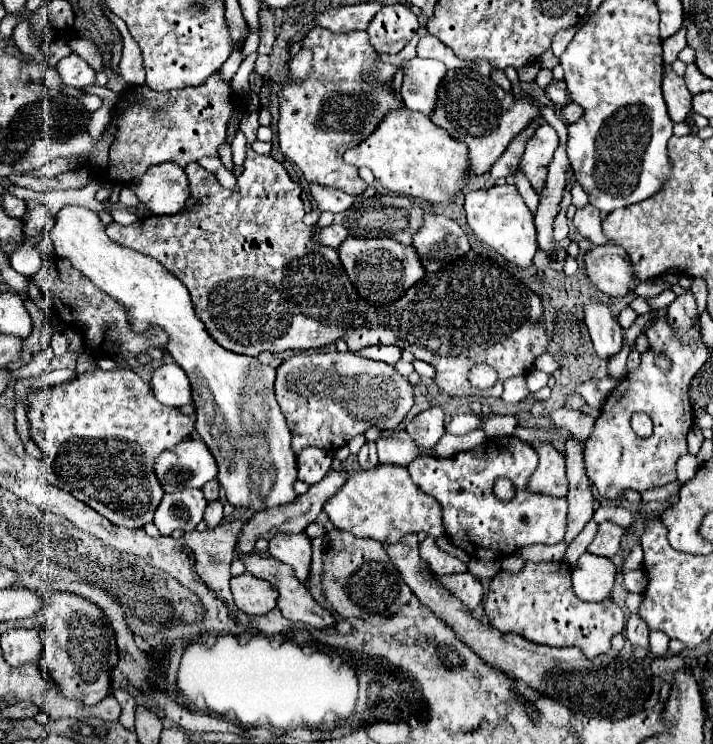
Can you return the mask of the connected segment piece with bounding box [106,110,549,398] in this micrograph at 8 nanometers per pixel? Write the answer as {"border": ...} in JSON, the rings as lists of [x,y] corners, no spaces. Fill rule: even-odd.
{"border":[[[251,110],[251,112],[247,112],[247,114],[241,118],[241,122],[239,122],[239,130],[241,130],[241,132],[245,134],[245,138],[247,138],[247,158],[245,158],[245,164],[243,164],[245,170],[243,170],[243,174],[239,176],[237,188],[235,188],[235,190],[225,190],[225,188],[215,180],[213,174],[209,174],[205,168],[201,168],[199,164],[193,162],[193,164],[189,164],[189,166],[185,168],[185,174],[187,174],[189,184],[191,184],[191,194],[193,194],[195,200],[197,200],[197,204],[193,204],[189,210],[183,210],[183,212],[173,214],[173,216],[147,216],[147,218],[143,218],[143,220],[137,220],[137,222],[131,224],[131,226],[121,226],[121,224],[117,224],[117,222],[113,221],[106,227],[107,235],[114,242],[127,246],[127,248],[133,248],[133,250],[137,250],[137,252],[141,252],[141,254],[153,256],[157,262],[163,264],[163,268],[167,268],[173,276],[177,276],[177,278],[187,286],[187,290],[189,290],[189,294],[191,294],[191,300],[193,300],[193,304],[195,304],[195,314],[197,314],[199,320],[205,324],[205,330],[209,332],[209,336],[213,336],[213,340],[215,340],[217,344],[221,344],[223,348],[231,350],[231,352],[237,352],[237,354],[249,354],[249,356],[257,356],[257,354],[263,352],[263,350],[269,350],[271,354],[279,354],[279,352],[285,352],[285,350],[309,350],[309,348],[321,348],[321,346],[325,346],[325,344],[335,342],[339,336],[345,338],[345,342],[347,342],[347,346],[349,346],[351,352],[359,352],[361,348],[367,348],[367,346],[373,346],[373,344],[397,344],[397,346],[403,348],[403,350],[409,348],[409,350],[413,352],[415,358],[419,358],[419,360],[423,360],[423,362],[429,362],[429,364],[437,370],[437,374],[435,374],[435,384],[437,384],[445,394],[449,394],[449,396],[459,396],[459,398],[463,398],[463,396],[501,396],[501,394],[503,394],[503,382],[505,382],[507,378],[511,378],[511,376],[525,376],[525,374],[531,372],[533,362],[537,360],[537,356],[541,356],[541,354],[547,350],[547,344],[549,344],[549,342],[547,342],[547,332],[545,332],[545,326],[543,326],[541,298],[539,298],[533,290],[529,290],[519,278],[515,278],[515,276],[509,274],[505,268],[497,266],[491,258],[487,258],[487,256],[483,256],[483,254],[479,254],[479,252],[475,252],[475,250],[469,250],[463,258],[459,258],[459,260],[447,264],[445,268],[441,268],[441,270],[437,270],[437,272],[427,272],[417,284],[413,284],[413,286],[405,292],[403,298],[399,298],[397,302],[389,304],[387,308],[373,308],[373,306],[369,306],[367,302],[359,300],[357,290],[353,288],[351,280],[347,278],[347,274],[345,274],[345,270],[343,270],[343,266],[341,266],[341,262],[339,262],[337,250],[333,250],[333,248],[329,248],[329,246],[321,246],[319,242],[311,240],[311,228],[307,228],[307,226],[303,224],[303,214],[305,214],[305,212],[303,212],[303,200],[301,200],[301,188],[299,188],[299,184],[295,184],[295,182],[289,178],[289,174],[287,174],[287,170],[283,168],[283,164],[279,164],[279,162],[277,162],[275,158],[271,158],[271,156],[261,156],[261,154],[257,154],[257,152],[251,148],[251,144],[257,140],[257,128],[259,128],[257,118],[259,118],[259,112],[257,112],[257,110]],[[475,362],[487,362],[489,366],[497,368],[497,372],[499,372],[499,382],[497,382],[493,388],[489,388],[489,390],[477,390],[477,388],[473,388],[473,386],[467,382],[469,368],[471,368],[471,364],[475,364]]]}

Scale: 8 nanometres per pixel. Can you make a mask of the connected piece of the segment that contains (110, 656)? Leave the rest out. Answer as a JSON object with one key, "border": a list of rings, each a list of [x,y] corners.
{"border":[[[51,590],[45,604],[41,640],[49,676],[67,698],[81,700],[91,706],[101,702],[111,692],[111,670],[119,662],[115,632],[111,624],[107,624],[101,608],[97,608],[91,600],[85,600],[73,592]]]}

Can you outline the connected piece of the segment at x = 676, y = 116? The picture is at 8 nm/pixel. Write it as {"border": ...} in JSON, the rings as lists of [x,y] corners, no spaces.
{"border":[[[665,64],[663,72],[663,98],[669,110],[669,118],[677,122],[685,122],[685,116],[691,114],[691,92],[685,86],[683,76],[677,76],[671,64]]]}

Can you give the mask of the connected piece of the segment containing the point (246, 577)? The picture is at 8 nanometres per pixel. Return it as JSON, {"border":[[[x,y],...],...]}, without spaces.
{"border":[[[249,572],[231,578],[231,592],[233,592],[235,604],[243,612],[253,616],[271,612],[277,606],[277,596],[279,596],[279,592],[267,580],[255,578]]]}

